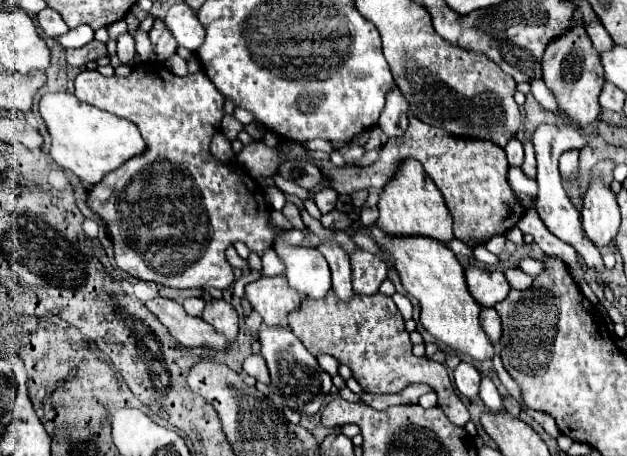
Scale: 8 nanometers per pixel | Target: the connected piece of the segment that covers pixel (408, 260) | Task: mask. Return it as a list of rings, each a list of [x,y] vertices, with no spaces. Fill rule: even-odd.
[[[378,228],[372,230],[372,238],[382,246],[386,254],[392,256],[406,292],[420,302],[420,322],[428,334],[448,350],[466,354],[476,362],[490,360],[494,356],[494,348],[480,326],[482,308],[468,292],[464,268],[460,266],[454,252],[438,240],[428,240],[422,236],[392,238],[382,234]]]

